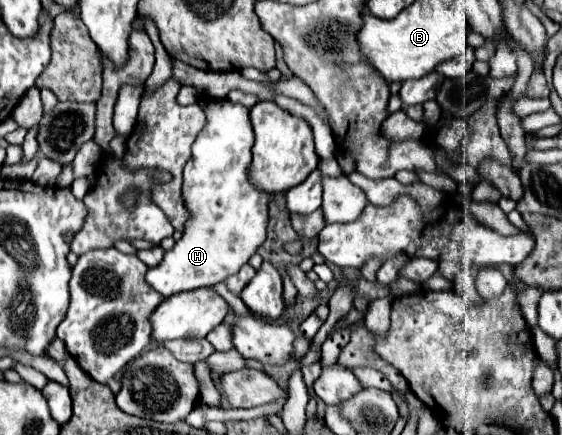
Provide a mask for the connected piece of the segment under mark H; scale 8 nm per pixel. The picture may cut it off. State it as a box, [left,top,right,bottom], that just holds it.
[146,99,270,297]

